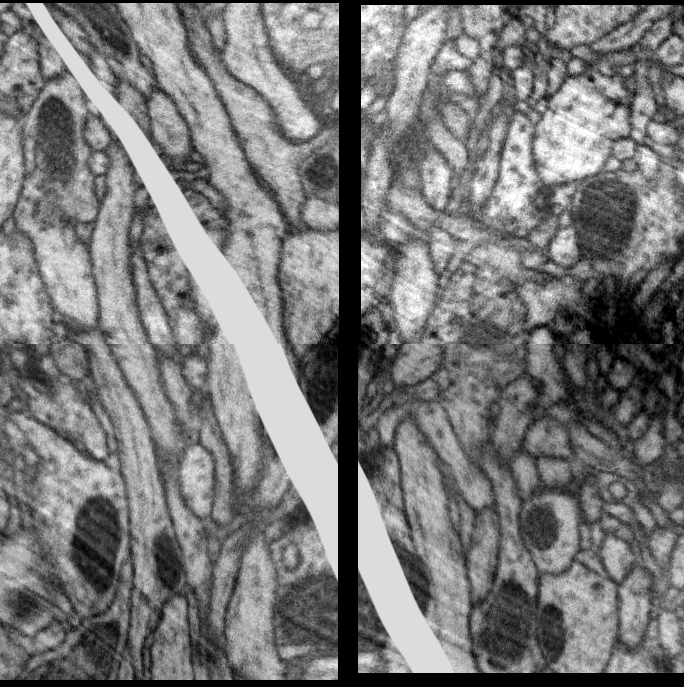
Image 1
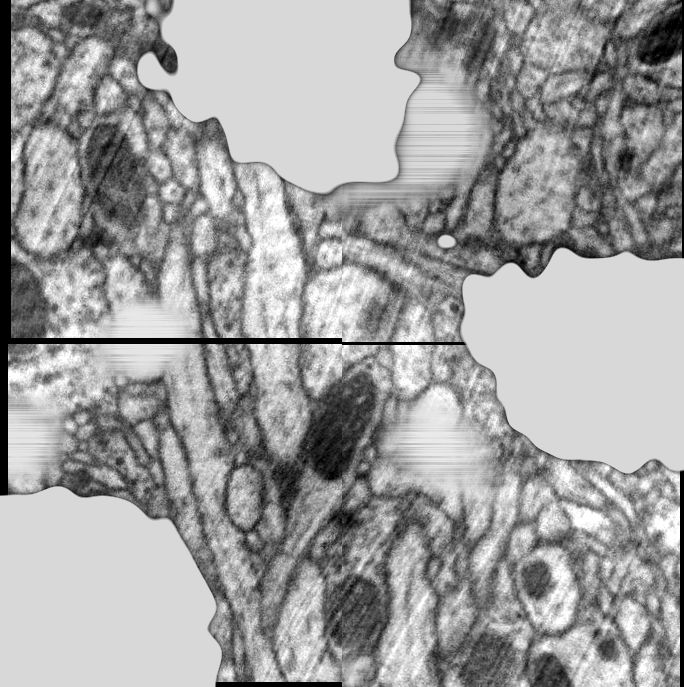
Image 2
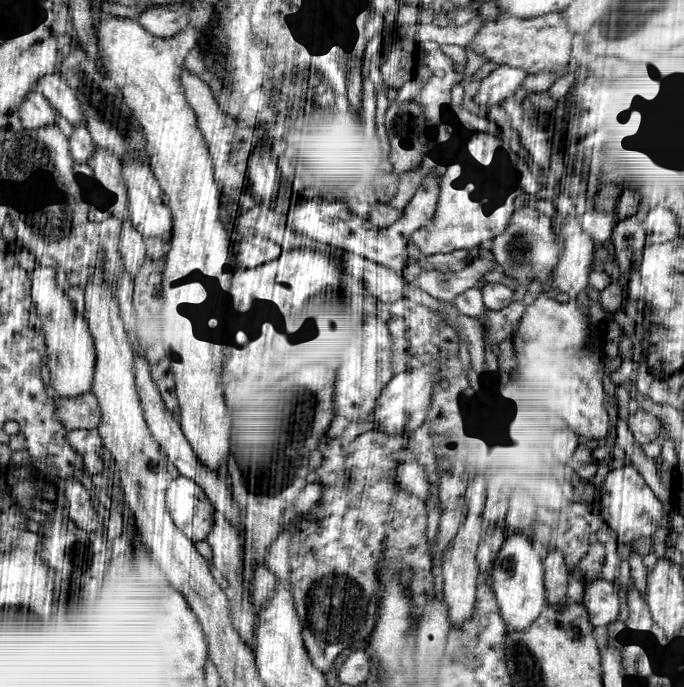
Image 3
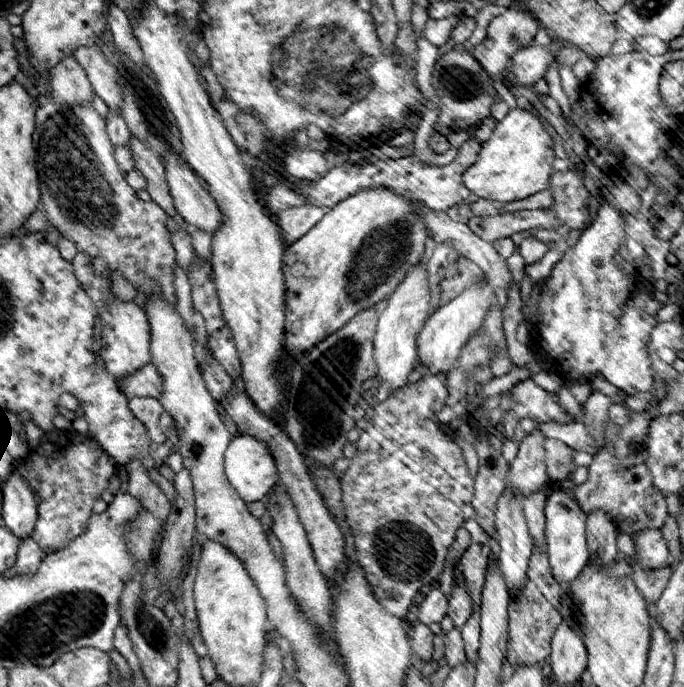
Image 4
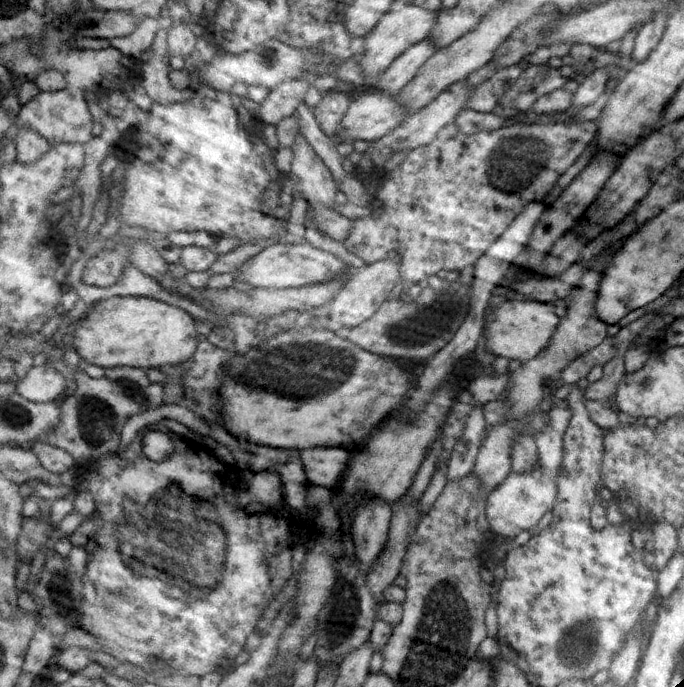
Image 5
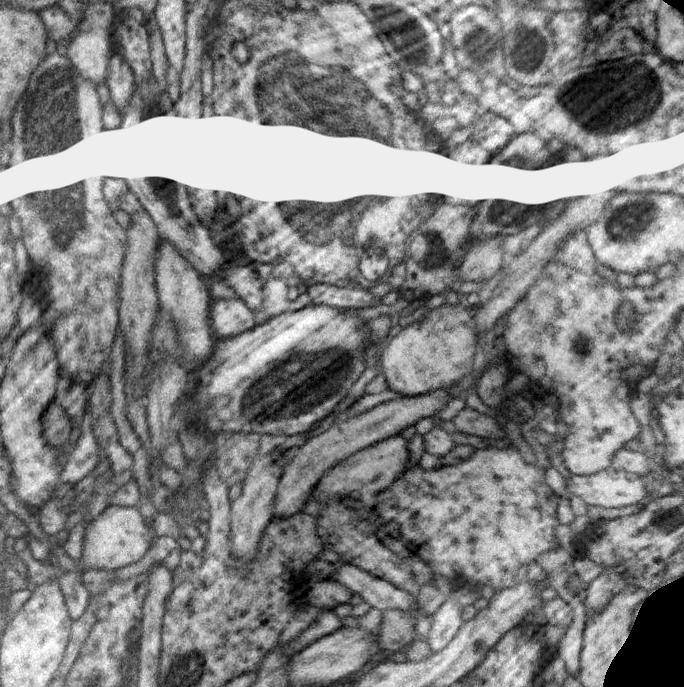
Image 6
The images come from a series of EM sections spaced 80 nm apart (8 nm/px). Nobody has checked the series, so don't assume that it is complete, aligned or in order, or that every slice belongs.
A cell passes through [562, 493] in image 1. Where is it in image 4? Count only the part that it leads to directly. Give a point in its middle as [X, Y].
[566, 545]

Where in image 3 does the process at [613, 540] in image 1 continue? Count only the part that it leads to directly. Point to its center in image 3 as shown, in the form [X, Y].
[602, 602]

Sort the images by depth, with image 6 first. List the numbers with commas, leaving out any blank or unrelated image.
6, 5, 4, 3, 2, 1

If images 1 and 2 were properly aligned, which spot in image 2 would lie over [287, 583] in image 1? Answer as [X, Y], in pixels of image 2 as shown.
[339, 585]

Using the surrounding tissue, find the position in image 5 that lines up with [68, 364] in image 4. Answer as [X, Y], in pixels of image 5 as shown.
[569, 540]

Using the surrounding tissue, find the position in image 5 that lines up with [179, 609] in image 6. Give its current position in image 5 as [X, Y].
[486, 228]

